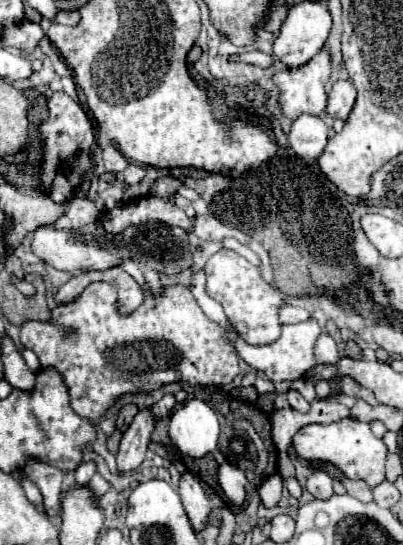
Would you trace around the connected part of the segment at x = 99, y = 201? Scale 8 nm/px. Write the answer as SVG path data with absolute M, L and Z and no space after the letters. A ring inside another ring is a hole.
M115 181L115 185L111 189L105 189L103 193L99 193L97 199L95 199L97 209L105 213L105 211L111 211L111 209L119 207L121 205L121 197L123 197L123 189L121 187L123 187L123 183Z

